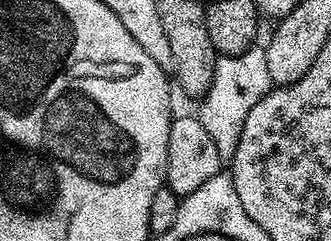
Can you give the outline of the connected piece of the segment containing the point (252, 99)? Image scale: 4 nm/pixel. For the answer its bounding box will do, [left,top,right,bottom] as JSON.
[198,46,273,162]

